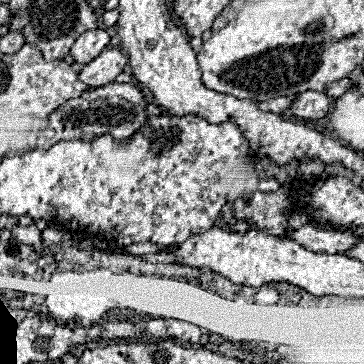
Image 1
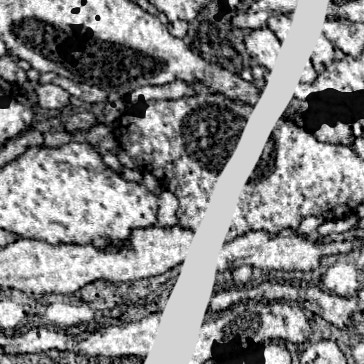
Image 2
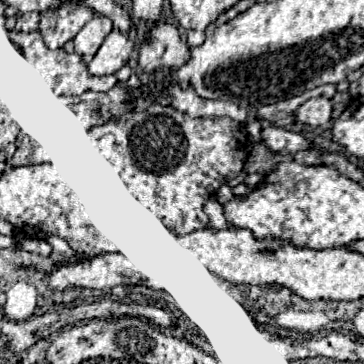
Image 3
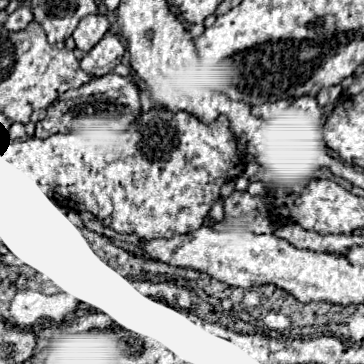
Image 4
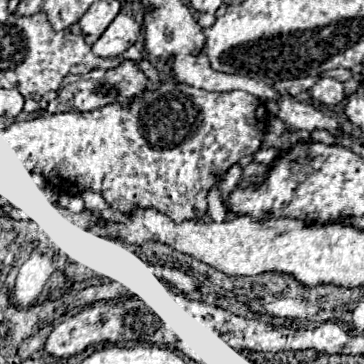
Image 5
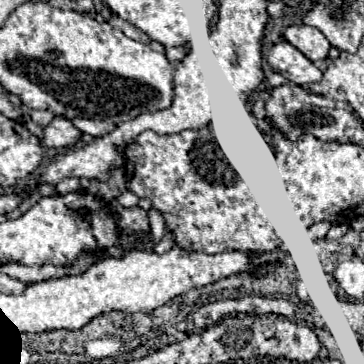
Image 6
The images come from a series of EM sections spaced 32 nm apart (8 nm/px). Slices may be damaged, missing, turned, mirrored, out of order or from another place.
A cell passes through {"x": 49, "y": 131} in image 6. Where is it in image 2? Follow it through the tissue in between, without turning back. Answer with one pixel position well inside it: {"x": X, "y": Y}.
{"x": 52, "y": 97}

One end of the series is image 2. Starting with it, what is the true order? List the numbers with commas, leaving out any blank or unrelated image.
2, 3, 5, 6, 4, 1

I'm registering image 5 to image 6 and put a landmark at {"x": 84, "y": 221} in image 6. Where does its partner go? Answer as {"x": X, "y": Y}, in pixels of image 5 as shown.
{"x": 307, "y": 174}

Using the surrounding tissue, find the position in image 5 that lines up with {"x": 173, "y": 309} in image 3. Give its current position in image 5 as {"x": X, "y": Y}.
{"x": 197, "y": 273}

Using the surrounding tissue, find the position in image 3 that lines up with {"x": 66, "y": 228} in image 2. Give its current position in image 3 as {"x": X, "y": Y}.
{"x": 307, "y": 237}

